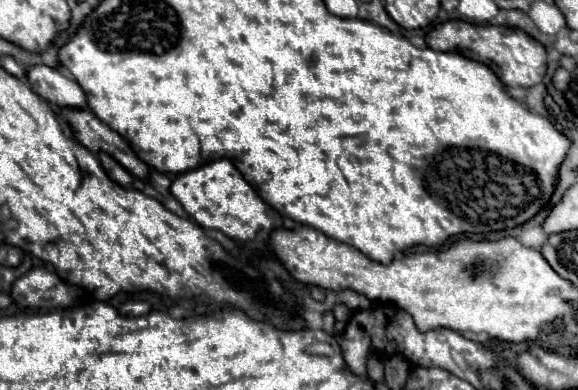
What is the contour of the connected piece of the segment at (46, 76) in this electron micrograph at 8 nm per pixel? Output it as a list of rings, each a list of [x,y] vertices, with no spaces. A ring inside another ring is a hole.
[[[34,66],[28,70],[28,84],[40,98],[48,100],[52,106],[72,106],[76,110],[88,108],[88,98],[84,90],[78,86],[74,78],[62,76],[60,70],[48,66]]]

